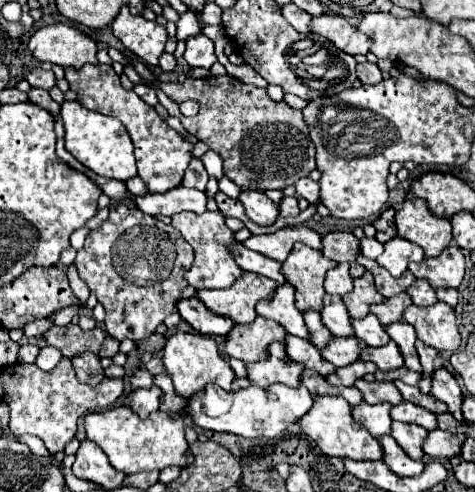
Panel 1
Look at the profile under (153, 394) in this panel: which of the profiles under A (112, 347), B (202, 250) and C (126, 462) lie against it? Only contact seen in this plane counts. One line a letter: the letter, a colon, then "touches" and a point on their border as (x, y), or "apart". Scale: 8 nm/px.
A: apart
B: apart
C: touches (138, 414)

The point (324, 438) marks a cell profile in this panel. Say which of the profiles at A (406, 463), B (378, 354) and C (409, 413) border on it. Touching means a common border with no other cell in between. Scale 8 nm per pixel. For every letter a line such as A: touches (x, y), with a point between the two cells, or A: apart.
A: touches (380, 448)
B: apart
C: apart

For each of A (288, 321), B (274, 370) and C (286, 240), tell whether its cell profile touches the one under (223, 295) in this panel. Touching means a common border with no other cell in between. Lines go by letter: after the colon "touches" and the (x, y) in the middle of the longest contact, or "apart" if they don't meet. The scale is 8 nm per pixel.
A: touches (262, 299)
B: apart
C: apart

